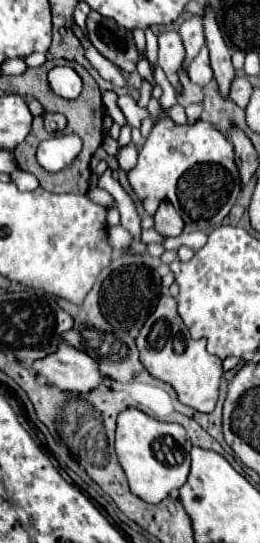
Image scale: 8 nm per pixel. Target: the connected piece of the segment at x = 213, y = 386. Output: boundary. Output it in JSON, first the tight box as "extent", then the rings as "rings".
{"extent":[135,295,223,413],"rings":[[[171,295],[159,299],[157,309],[149,315],[135,341],[137,349],[141,351],[141,363],[145,369],[153,377],[169,383],[183,405],[189,405],[201,413],[211,413],[215,409],[219,397],[219,381],[223,377],[221,359],[207,353],[205,341],[193,341],[189,337],[187,327],[177,313],[177,301]]]}

